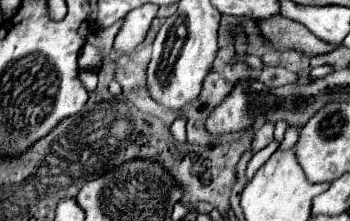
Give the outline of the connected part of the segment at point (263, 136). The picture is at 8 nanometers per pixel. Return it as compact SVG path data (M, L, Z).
M265 122L257 132L255 132L255 138L253 138L253 150L261 150L265 148L271 140L273 140L273 128L275 124L273 122Z

